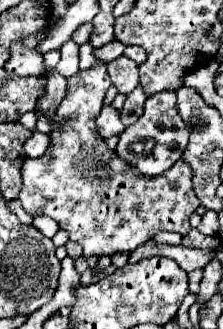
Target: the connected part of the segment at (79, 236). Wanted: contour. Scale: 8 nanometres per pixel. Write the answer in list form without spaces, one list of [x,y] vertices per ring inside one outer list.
[[[96,63],[96,67],[88,71],[78,71],[68,79],[68,87],[62,103],[56,109],[56,131],[50,133],[52,143],[46,149],[46,153],[38,159],[26,159],[22,165],[22,191],[20,201],[26,213],[32,217],[48,215],[52,217],[72,241],[82,245],[84,257],[92,255],[114,255],[116,251],[132,253],[140,243],[146,243],[152,239],[158,231],[176,231],[180,235],[186,235],[190,231],[190,215],[200,207],[198,197],[192,189],[192,177],[194,171],[186,161],[176,161],[174,167],[170,167],[164,175],[146,177],[136,171],[130,163],[120,159],[116,151],[108,149],[106,139],[96,131],[96,117],[102,109],[104,95],[110,87],[108,71],[104,63]]]

